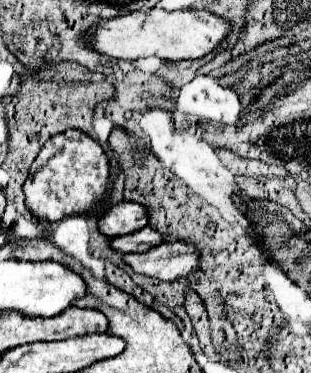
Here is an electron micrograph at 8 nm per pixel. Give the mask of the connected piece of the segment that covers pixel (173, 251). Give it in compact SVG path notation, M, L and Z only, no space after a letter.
M167 241L167 245L159 245L147 253L129 253L125 255L125 263L131 265L135 273L143 273L161 281L175 281L177 277L187 277L199 269L201 253L195 243L185 243L185 241Z

